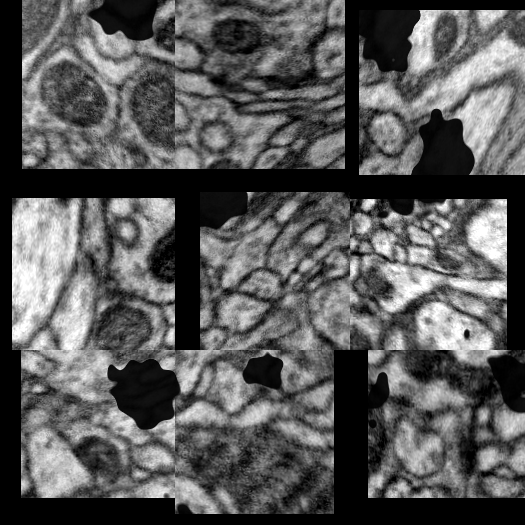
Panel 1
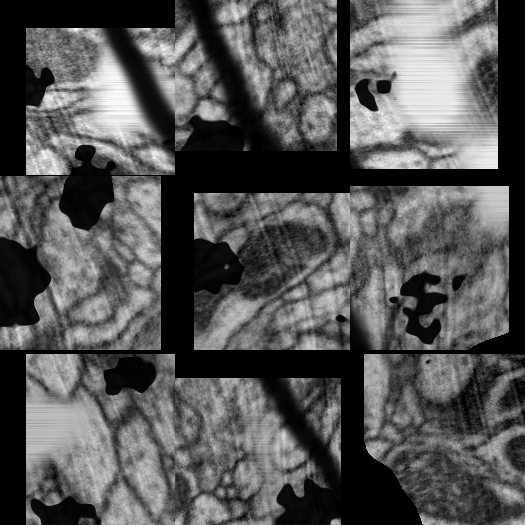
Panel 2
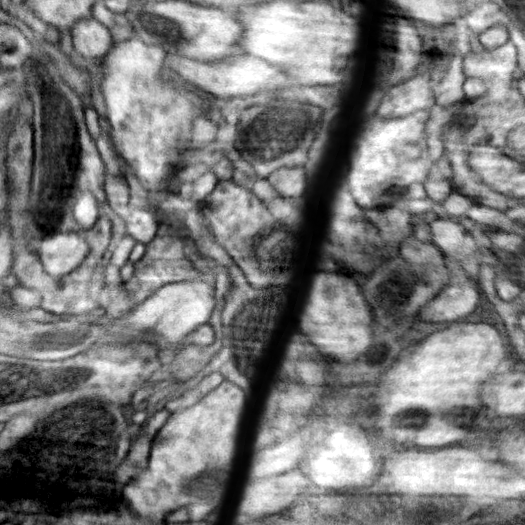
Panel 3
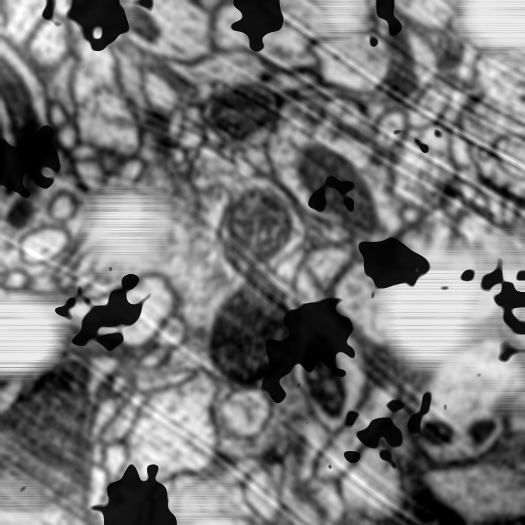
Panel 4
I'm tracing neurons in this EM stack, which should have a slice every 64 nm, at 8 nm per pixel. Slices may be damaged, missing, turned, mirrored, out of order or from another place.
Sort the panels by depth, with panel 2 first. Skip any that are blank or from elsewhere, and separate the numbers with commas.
2, 1, 4, 3

